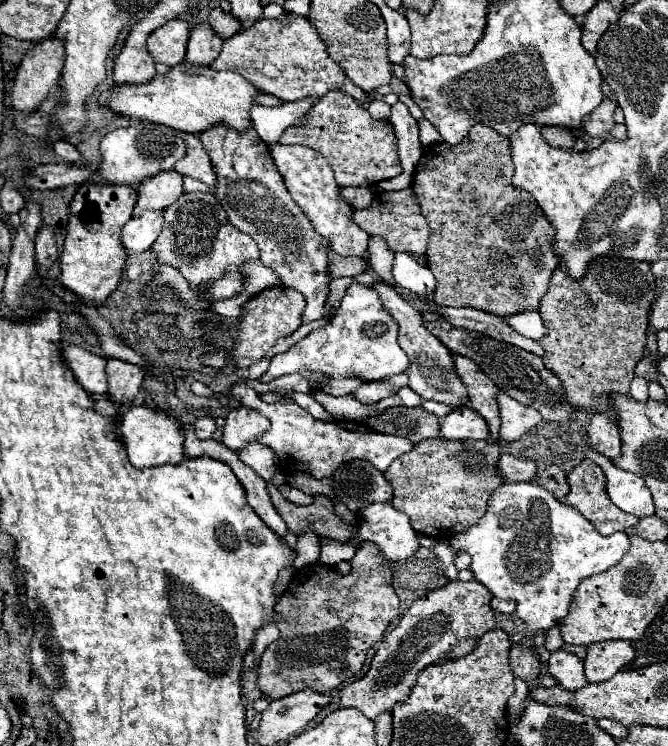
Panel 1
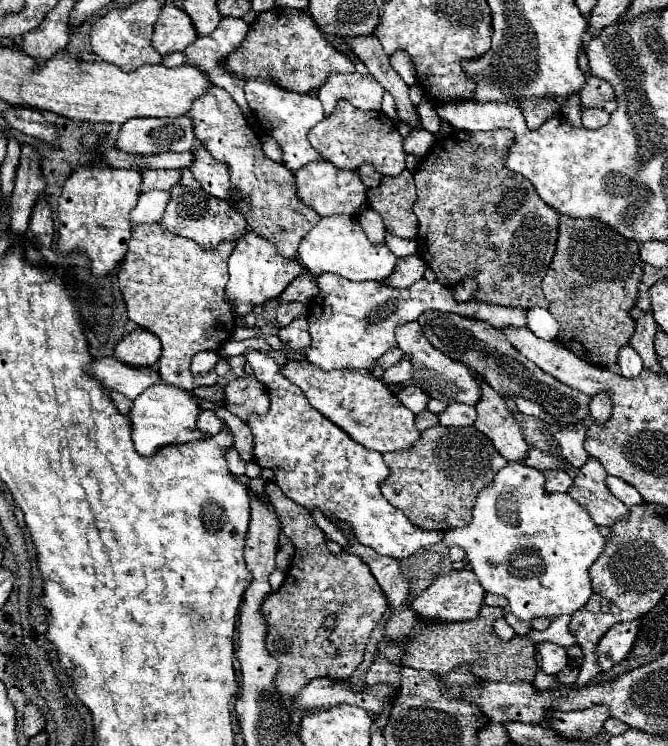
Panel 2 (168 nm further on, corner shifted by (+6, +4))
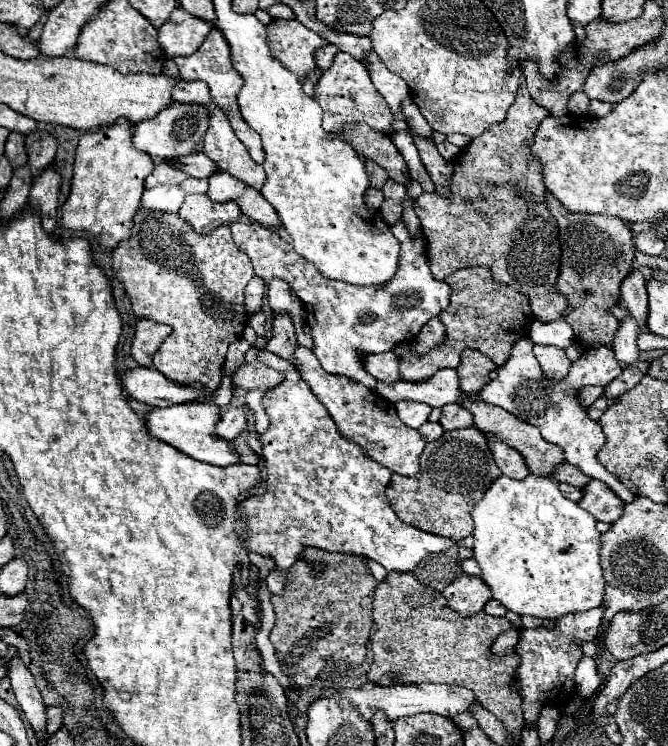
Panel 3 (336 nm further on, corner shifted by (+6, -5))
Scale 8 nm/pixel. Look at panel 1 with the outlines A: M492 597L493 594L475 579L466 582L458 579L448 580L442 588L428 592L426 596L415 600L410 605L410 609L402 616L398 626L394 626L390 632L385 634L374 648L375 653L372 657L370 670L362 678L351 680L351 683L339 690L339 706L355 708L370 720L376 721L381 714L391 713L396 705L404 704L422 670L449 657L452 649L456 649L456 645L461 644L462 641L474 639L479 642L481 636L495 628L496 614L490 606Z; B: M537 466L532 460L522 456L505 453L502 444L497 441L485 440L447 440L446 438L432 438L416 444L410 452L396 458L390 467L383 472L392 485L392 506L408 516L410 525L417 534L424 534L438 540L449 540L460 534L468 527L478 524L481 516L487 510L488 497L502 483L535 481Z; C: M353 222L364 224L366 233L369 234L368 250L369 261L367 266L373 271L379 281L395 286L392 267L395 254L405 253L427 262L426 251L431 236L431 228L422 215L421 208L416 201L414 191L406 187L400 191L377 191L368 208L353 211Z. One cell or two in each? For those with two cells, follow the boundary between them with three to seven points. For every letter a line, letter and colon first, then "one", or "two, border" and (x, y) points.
A: one
B: two, border (503, 451), (496, 464), (497, 474), (503, 482)
C: two, border (370, 237), (372, 235), (379, 235), (394, 254)

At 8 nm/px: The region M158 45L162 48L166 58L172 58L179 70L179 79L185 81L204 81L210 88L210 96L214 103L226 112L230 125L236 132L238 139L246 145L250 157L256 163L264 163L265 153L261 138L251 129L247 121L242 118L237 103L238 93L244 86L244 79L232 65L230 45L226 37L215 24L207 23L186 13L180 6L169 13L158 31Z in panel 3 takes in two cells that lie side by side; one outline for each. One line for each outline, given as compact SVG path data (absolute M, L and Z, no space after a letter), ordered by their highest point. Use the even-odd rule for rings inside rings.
M176 6L159 28L158 45L166 58L192 55L200 51L206 36L211 35L215 27L215 24L201 21Z
M217 27L213 28L211 35L206 36L206 40L202 43L200 51L192 55L173 58L173 61L175 61L179 70L179 79L185 81L204 81L204 83L208 84L212 100L214 100L214 103L218 107L222 108L223 112L226 112L230 125L232 125L238 139L248 148L250 157L256 163L264 163L265 153L261 138L254 129L251 129L247 121L242 118L242 114L239 111L237 98L240 89L244 86L244 79L232 65L230 45L226 42L226 37L224 37L222 31Z

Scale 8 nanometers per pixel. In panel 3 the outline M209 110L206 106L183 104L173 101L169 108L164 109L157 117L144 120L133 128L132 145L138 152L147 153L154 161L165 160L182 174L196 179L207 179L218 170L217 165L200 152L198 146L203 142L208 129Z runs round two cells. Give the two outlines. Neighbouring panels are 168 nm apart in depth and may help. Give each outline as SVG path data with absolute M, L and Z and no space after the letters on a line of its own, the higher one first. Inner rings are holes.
M173 101L157 117L144 120L133 128L132 145L138 152L147 153L154 161L172 160L197 151L208 129L209 110L206 106L183 104Z
M200 150L191 155L167 160L167 163L178 171L182 171L182 174L186 174L187 177L196 179L207 179L211 173L218 170L217 165Z

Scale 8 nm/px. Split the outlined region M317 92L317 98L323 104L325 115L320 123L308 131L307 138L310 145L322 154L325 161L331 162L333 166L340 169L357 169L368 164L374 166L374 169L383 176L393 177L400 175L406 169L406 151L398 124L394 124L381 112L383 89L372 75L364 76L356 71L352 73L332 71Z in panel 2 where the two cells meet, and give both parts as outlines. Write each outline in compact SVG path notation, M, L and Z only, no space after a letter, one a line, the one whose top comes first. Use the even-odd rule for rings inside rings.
M332 71L317 91L325 115L333 114L339 100L348 100L363 111L381 111L383 89L372 75L364 76L354 71L339 73Z
M339 100L333 114L324 115L323 120L313 126L307 138L325 161L340 169L357 169L364 164L374 166L383 176L398 176L406 169L406 151L403 138L388 116L381 111L363 111L348 100Z

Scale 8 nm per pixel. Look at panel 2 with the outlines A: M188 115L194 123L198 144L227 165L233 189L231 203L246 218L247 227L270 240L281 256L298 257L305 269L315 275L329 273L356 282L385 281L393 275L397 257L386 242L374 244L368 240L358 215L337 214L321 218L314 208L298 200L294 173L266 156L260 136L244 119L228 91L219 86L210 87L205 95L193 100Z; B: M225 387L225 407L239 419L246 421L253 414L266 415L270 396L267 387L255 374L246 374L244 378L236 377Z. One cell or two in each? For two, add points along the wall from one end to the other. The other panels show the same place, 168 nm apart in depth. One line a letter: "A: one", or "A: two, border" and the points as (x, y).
A: two, border (320, 217), (299, 240), (297, 256)
B: one

